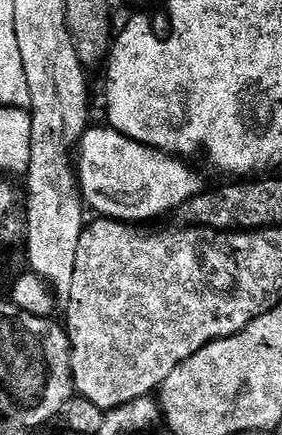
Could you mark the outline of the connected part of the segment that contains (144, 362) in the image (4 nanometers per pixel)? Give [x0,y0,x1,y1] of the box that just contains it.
[66,217,256,413]

